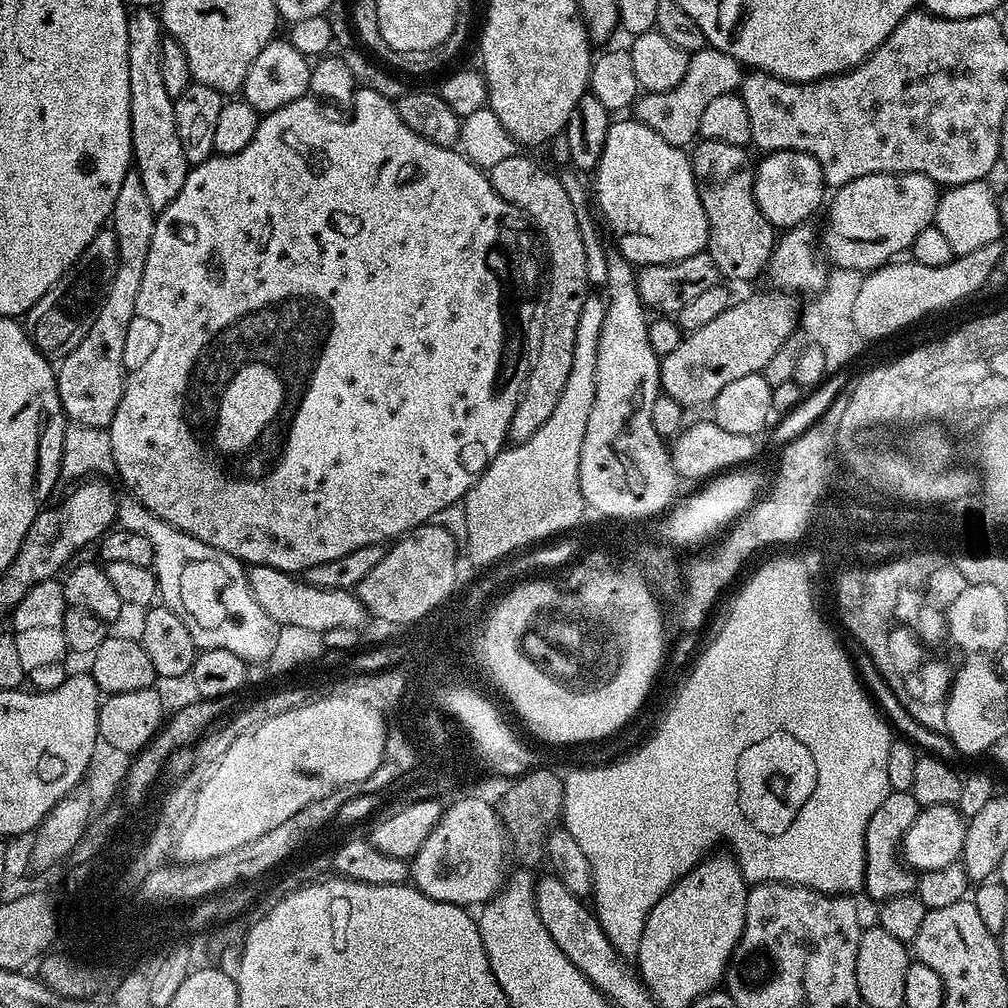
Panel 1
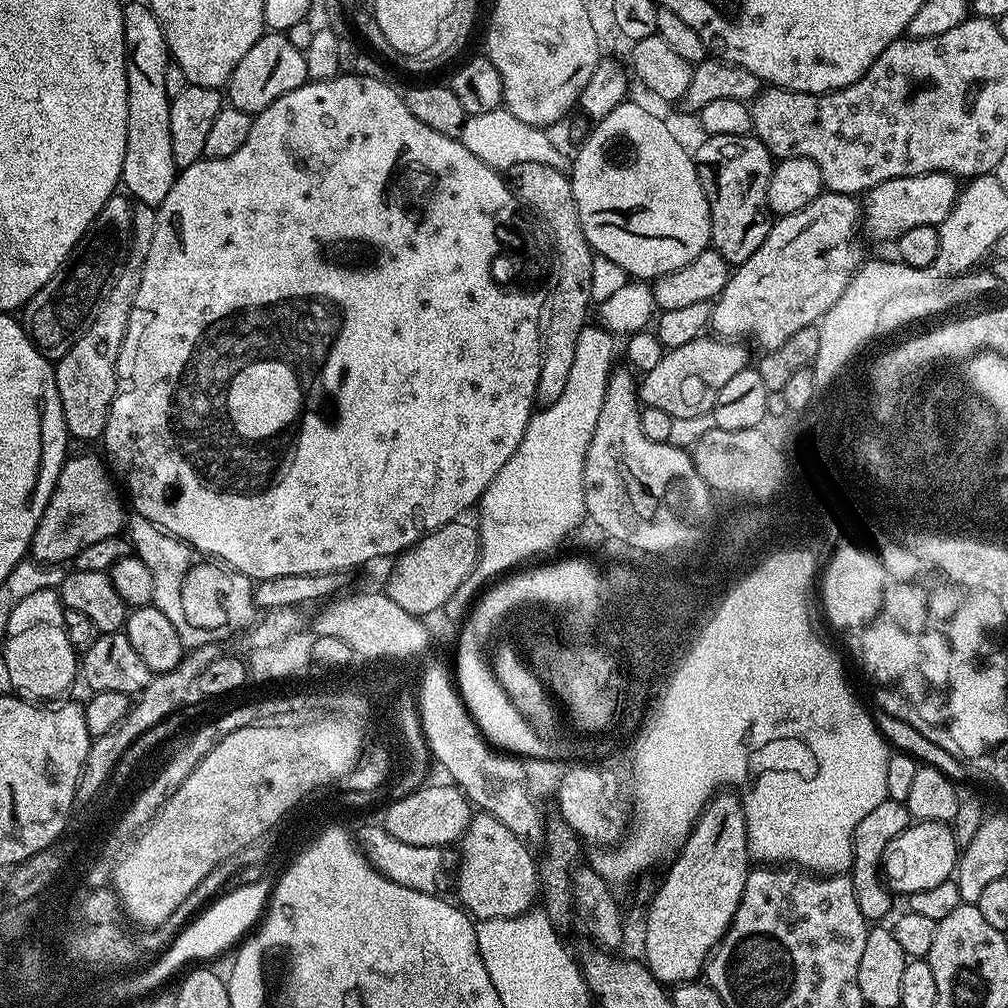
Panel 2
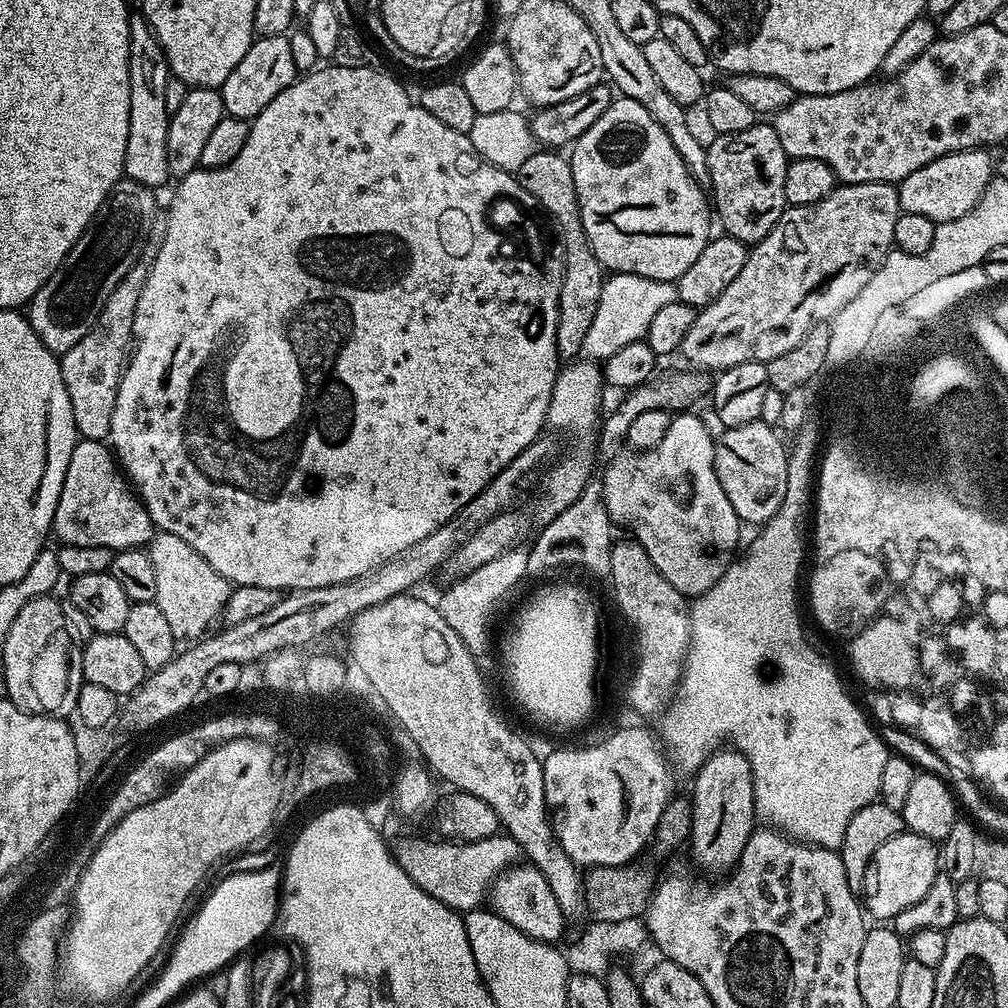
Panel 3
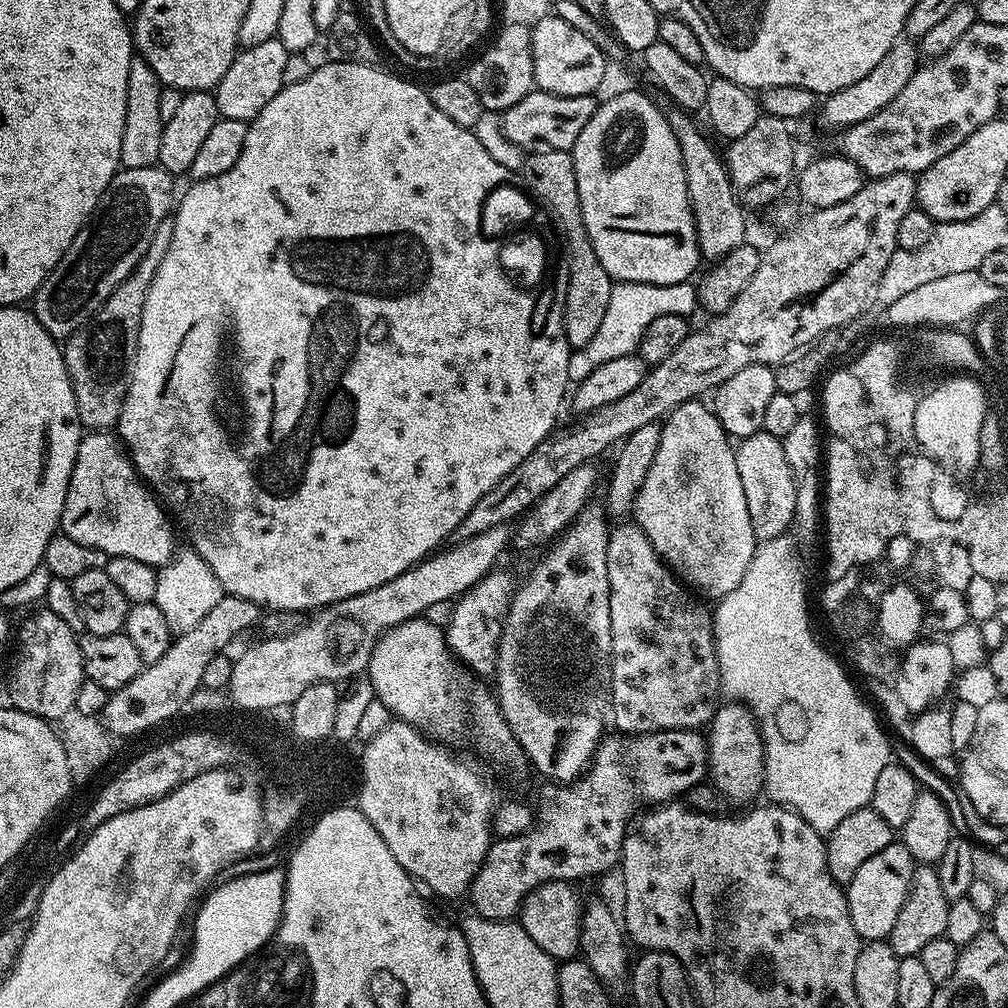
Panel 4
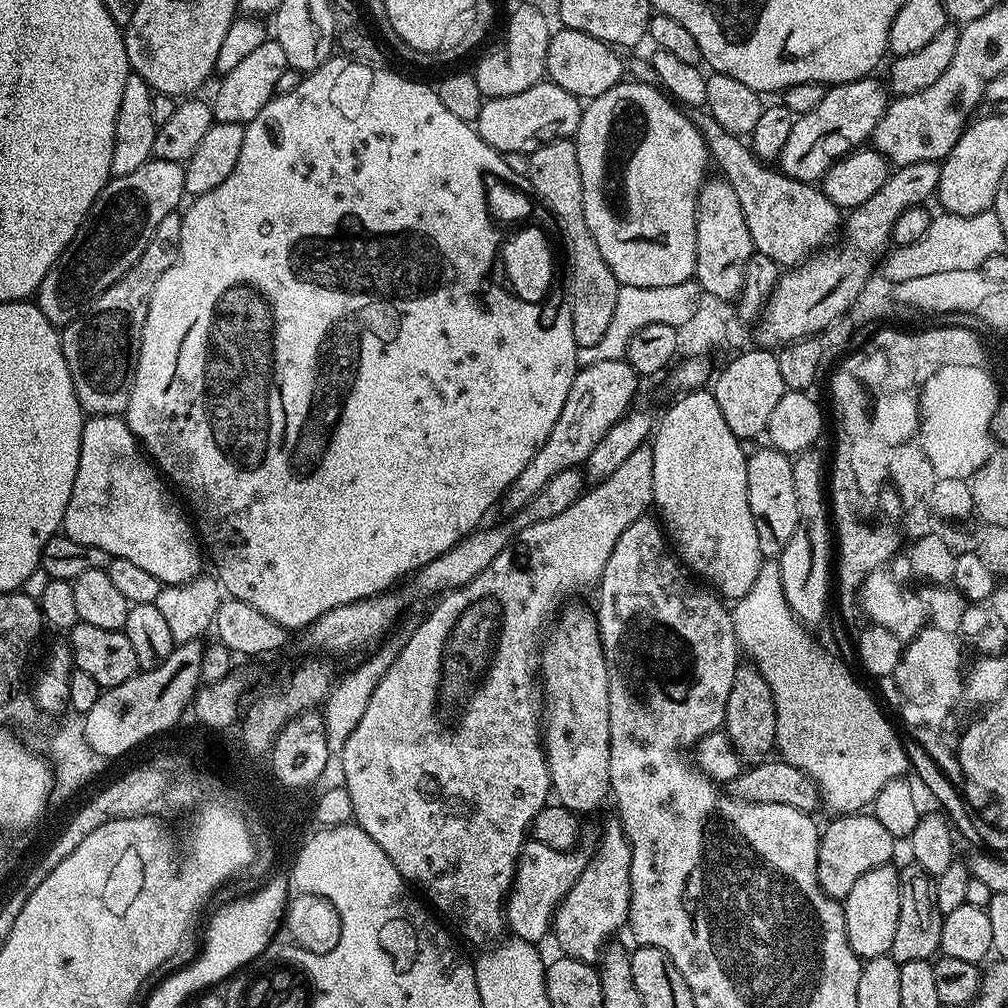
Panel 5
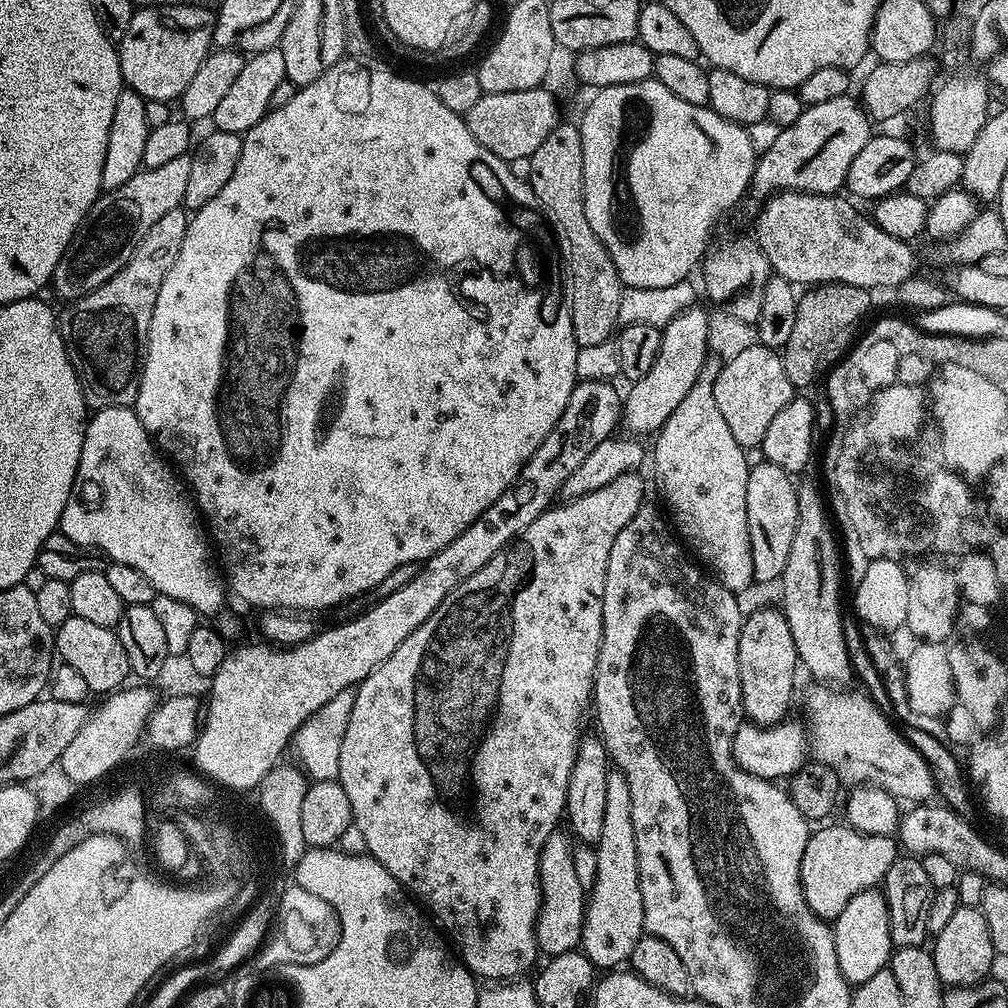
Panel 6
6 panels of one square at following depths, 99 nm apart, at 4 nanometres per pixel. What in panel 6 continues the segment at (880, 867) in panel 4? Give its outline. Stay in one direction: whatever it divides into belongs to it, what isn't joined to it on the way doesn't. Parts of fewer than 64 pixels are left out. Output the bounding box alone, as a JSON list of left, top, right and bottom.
[832,888,894,985]

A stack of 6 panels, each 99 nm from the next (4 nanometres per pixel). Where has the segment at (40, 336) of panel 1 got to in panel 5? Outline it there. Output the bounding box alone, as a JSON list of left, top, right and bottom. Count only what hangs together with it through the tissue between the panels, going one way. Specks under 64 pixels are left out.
[38,158,185,326]

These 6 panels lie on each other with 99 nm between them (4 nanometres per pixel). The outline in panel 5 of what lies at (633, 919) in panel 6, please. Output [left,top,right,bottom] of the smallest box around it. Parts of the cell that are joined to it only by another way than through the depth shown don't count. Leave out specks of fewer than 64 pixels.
[550,818,630,965]

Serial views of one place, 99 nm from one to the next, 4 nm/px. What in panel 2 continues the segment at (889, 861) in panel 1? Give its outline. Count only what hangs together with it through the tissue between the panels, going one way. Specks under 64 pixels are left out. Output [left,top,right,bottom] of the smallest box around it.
[850,799,909,922]

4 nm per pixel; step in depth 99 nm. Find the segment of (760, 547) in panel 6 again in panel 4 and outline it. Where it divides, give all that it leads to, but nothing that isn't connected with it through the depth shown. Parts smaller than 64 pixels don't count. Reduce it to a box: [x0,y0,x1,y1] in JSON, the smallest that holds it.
[735,430,796,541]

